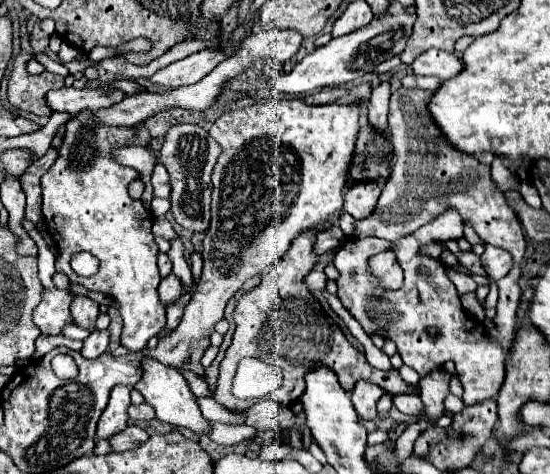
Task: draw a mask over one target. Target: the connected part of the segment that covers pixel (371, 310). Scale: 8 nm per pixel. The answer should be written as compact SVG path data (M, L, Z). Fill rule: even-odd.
M449 208L443 214L439 214L433 222L421 226L419 230L397 240L395 244L377 238L345 240L337 254L337 268L339 268L337 296L369 336L381 336L385 340L395 342L403 362L409 368L417 370L419 376L427 376L431 370L441 368L447 360L455 362L457 374L465 390L463 402L467 406L473 406L499 394L505 382L507 354L495 340L489 340L485 336L483 326L463 310L457 288L447 278L443 262L419 254L421 246L439 240L457 240L457 236L461 234L463 234L461 214L455 208ZM389 248L395 250L399 264L403 264L405 282L401 290L383 288L377 276L373 276L369 268L369 258ZM427 328L437 328L437 336L435 334L431 336Z

